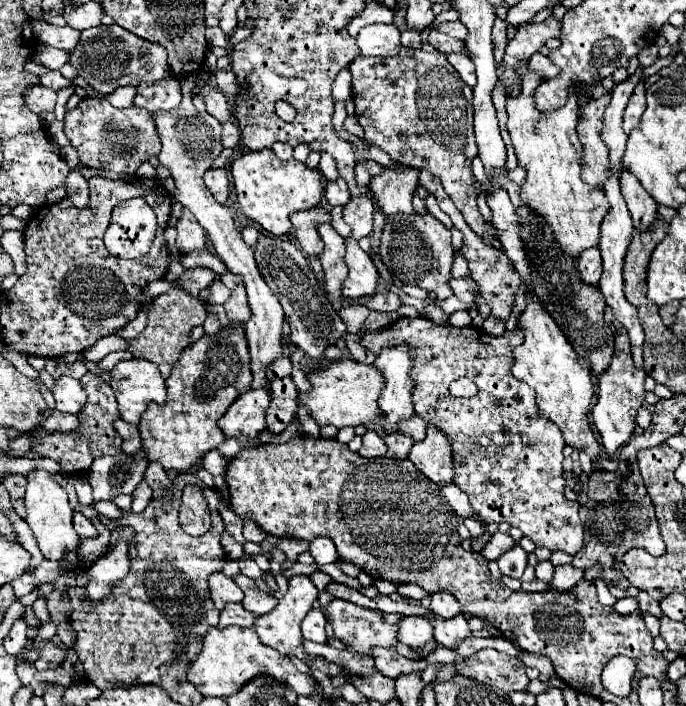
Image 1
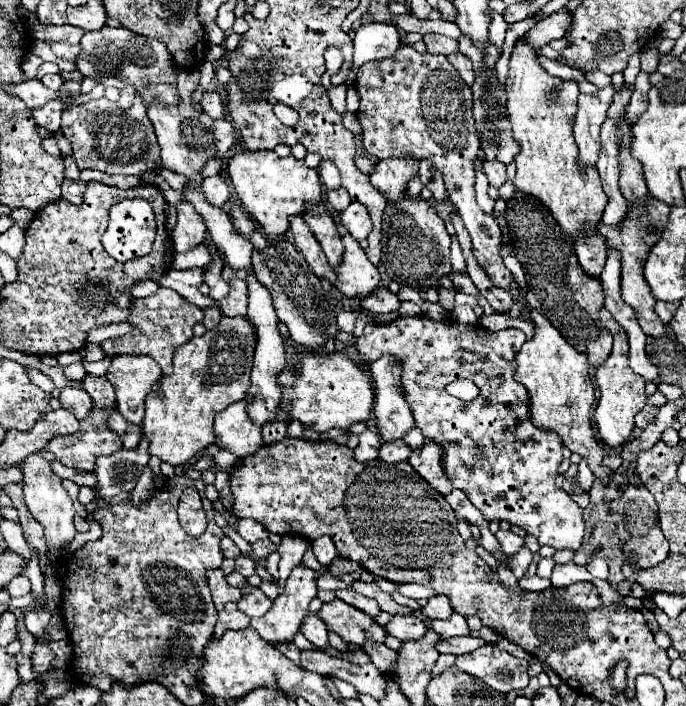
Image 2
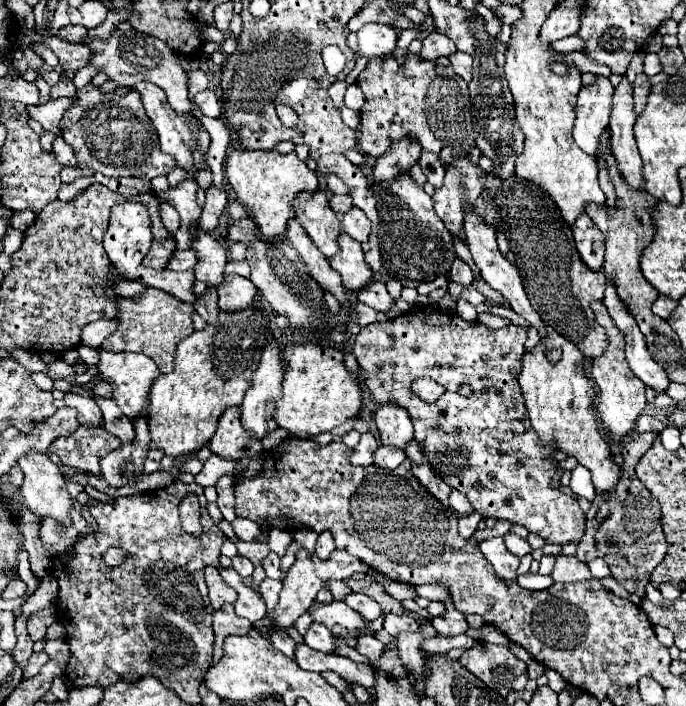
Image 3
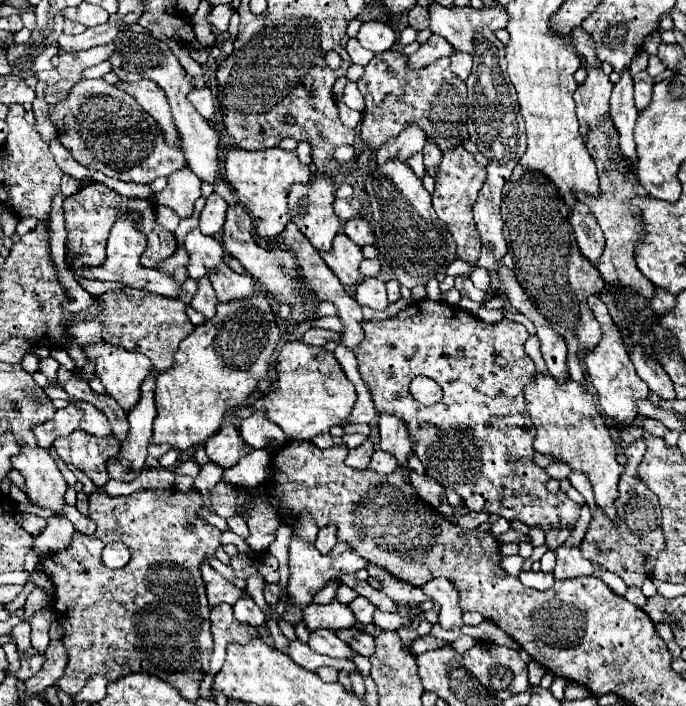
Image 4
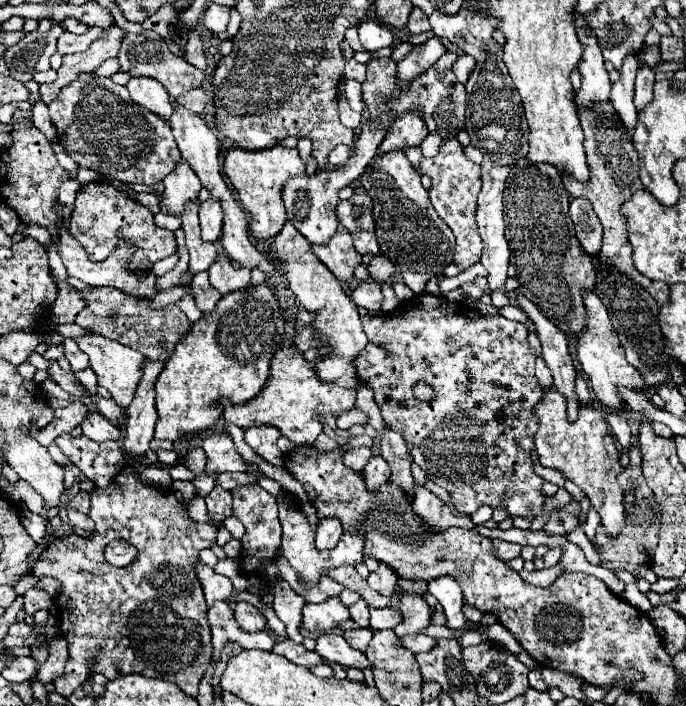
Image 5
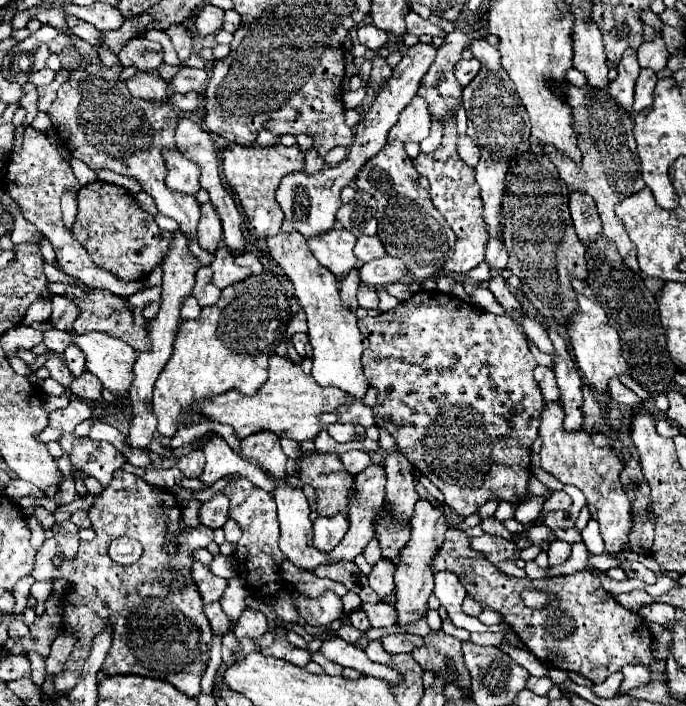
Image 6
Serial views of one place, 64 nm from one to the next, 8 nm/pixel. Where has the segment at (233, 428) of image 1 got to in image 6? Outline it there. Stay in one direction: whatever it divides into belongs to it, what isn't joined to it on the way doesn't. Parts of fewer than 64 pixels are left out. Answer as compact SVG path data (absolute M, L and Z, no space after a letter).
M212 436L204 444L202 450L206 456L206 464L200 474L200 480L206 488L210 488L214 482L218 482L220 478L224 478L228 474L240 474L240 476L248 478L252 484L264 488L266 492L274 490L274 484L270 484L270 480L266 480L264 472L260 468L244 462L240 456L236 456L236 452L226 444L224 438Z

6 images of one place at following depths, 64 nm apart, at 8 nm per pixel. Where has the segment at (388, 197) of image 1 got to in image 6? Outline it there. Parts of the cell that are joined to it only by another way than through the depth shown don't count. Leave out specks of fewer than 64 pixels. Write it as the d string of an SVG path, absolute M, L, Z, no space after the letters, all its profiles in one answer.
M414 96L408 108L400 112L396 126L390 130L388 140L400 142L422 142L430 134L430 112L428 102L422 96Z

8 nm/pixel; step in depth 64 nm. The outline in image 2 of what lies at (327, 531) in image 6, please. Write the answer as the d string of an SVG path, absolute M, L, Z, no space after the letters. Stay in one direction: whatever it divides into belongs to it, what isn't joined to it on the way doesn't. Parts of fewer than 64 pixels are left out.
M320 536L318 540L312 542L312 548L314 548L314 554L316 554L320 564L330 564L338 556L336 546L332 544L330 536Z

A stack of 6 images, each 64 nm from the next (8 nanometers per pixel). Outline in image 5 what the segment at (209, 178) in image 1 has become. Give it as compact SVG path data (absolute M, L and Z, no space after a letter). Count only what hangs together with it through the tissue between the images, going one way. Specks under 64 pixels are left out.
M206 200L200 204L200 228L202 240L218 242L222 232L222 206L216 200Z

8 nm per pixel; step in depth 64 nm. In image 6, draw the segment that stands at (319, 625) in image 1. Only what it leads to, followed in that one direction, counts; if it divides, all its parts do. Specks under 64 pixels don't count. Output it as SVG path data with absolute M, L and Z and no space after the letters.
M330 638L322 644L322 654L340 664L340 666L348 666L348 668L354 668L358 672L362 672L364 676L374 676L374 678L382 678L390 684L400 684L402 676L400 672L392 670L392 668L386 668L384 664L376 664L372 660L368 660L366 652L364 650L358 650L356 646L344 642L342 638Z

